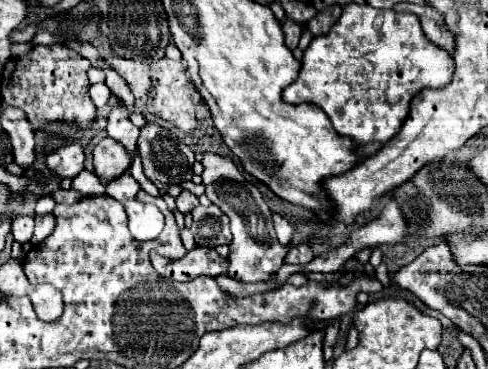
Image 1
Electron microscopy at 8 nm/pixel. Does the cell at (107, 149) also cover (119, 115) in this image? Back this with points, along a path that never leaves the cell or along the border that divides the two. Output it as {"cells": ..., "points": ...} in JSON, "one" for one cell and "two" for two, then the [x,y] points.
{"cells":"two","points":[[108,137],[120,141],[128,149],[128,152],[133,156]]}

